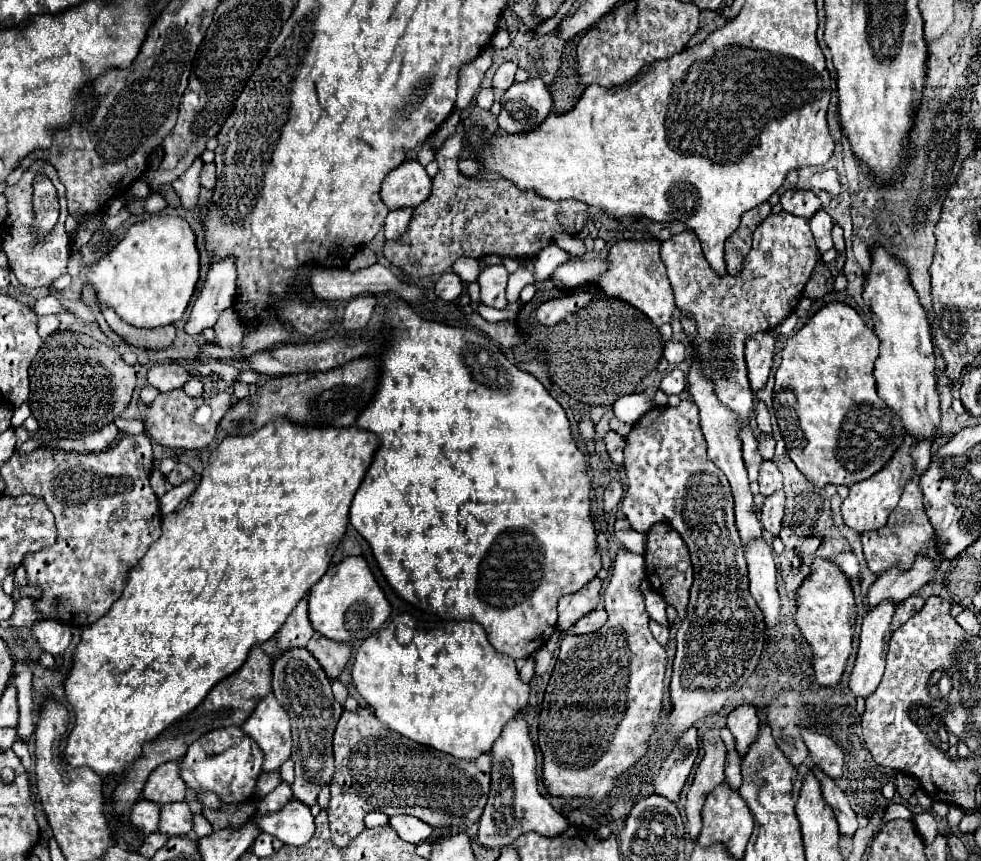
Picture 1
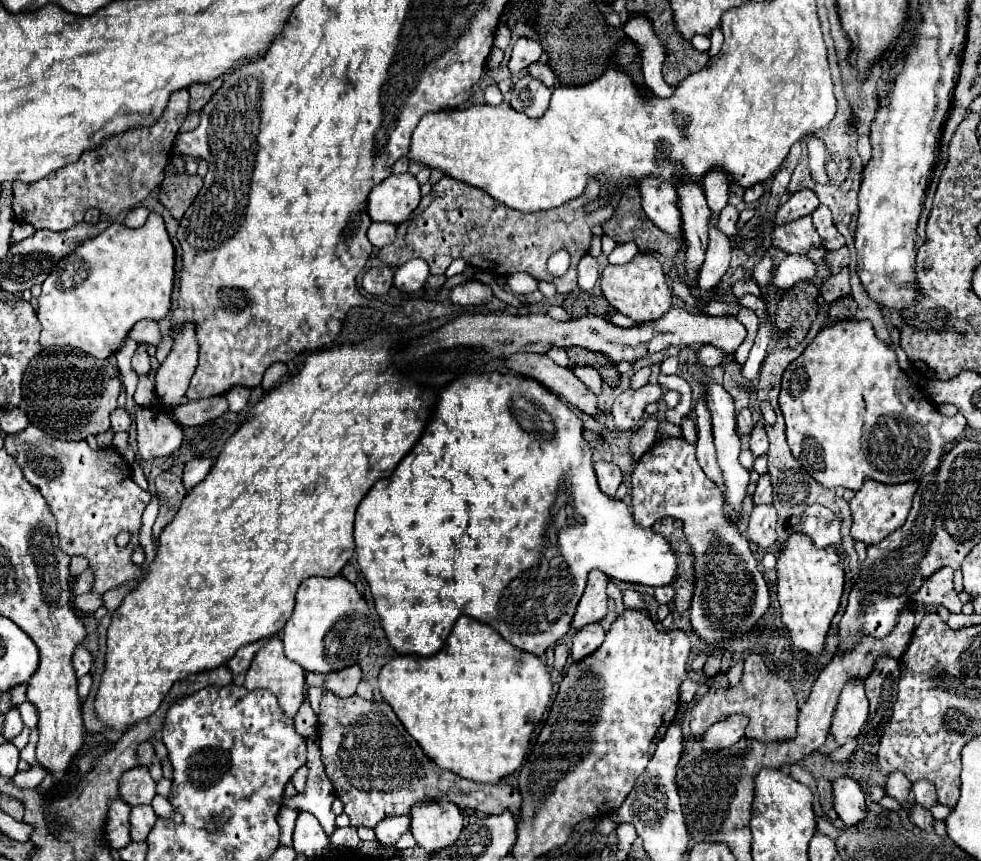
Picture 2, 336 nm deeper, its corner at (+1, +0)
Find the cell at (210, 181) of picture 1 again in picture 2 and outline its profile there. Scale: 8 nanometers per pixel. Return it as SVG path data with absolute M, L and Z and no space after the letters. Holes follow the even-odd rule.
M188 173L168 175L160 185L158 199L174 219L182 219L184 211L190 207L200 187L202 187L202 177L198 175L188 175Z

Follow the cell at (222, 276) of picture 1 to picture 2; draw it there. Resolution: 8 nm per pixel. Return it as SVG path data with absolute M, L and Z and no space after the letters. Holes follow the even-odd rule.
M186 325L182 331L172 333L174 347L156 371L156 393L166 407L184 401L188 383L198 365L198 343L194 337L194 325Z

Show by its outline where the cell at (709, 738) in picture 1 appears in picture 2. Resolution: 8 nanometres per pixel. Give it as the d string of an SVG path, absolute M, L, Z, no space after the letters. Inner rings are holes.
M734 713L728 719L712 725L704 735L702 735L702 745L706 749L722 749L722 747L732 747L736 741L744 737L744 729L748 725L748 717L744 713Z

